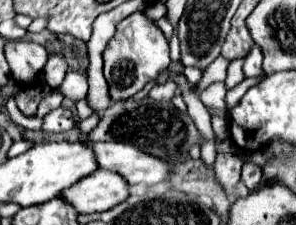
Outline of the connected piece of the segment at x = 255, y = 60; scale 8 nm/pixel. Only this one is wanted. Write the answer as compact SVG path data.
M254 45L254 49L248 53L248 57L244 59L244 65L242 65L242 71L244 71L244 77L246 79L252 79L252 77L262 77L262 53L260 53L260 47Z

